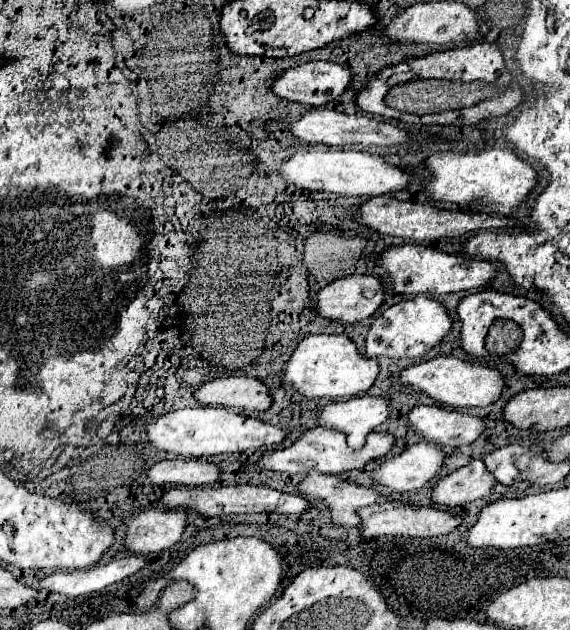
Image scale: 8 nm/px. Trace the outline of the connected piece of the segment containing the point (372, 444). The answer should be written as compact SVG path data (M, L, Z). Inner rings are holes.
M312 428L302 432L288 448L280 448L274 450L272 454L264 454L256 466L258 468L266 468L272 472L286 472L286 474L296 474L296 472L326 472L326 474L340 474L346 470L354 470L354 468L362 468L366 462L374 460L374 458L382 458L384 454L388 454L388 450L394 444L394 436L390 434L382 434L382 432L370 432L366 438L366 444L360 450L354 450L348 446L346 436L342 432L334 432L334 430L326 430L326 428Z

